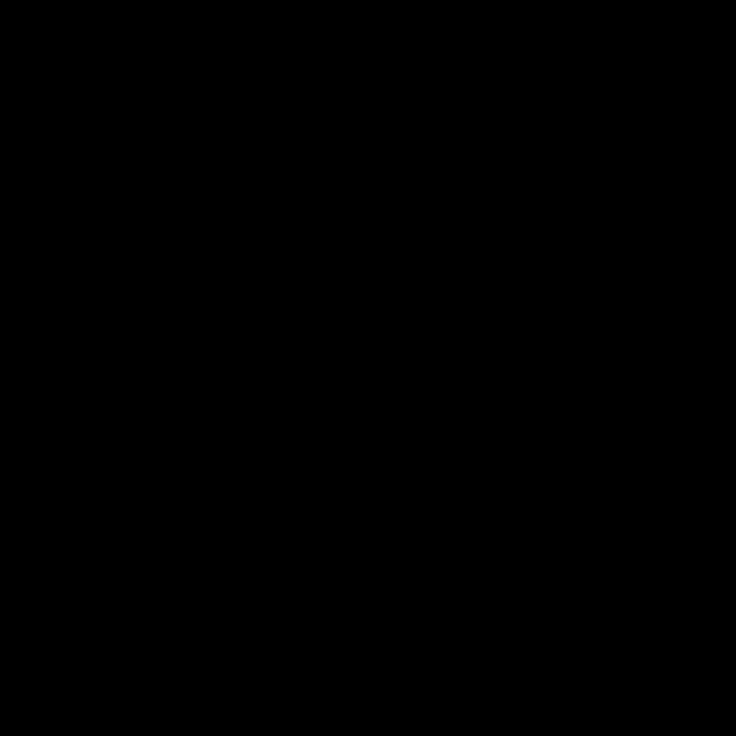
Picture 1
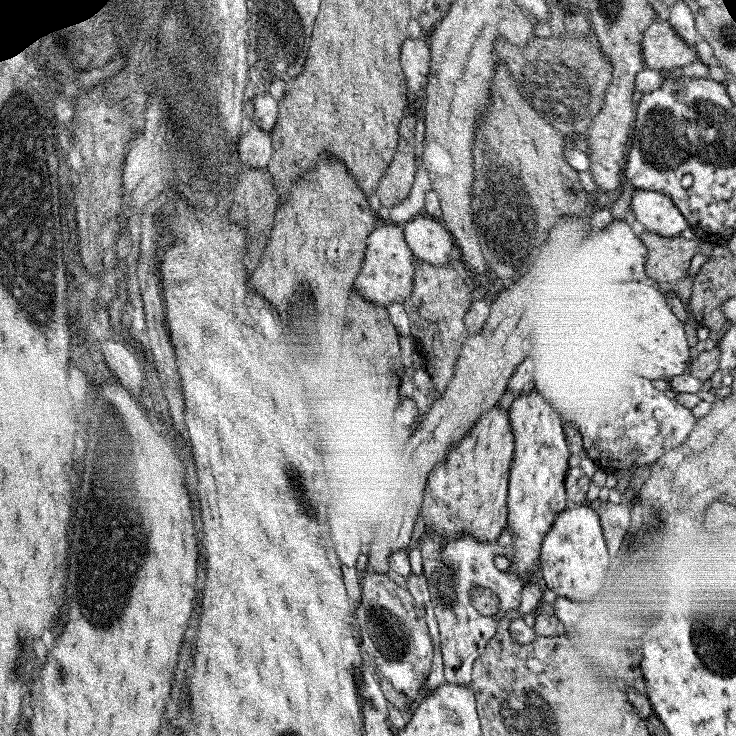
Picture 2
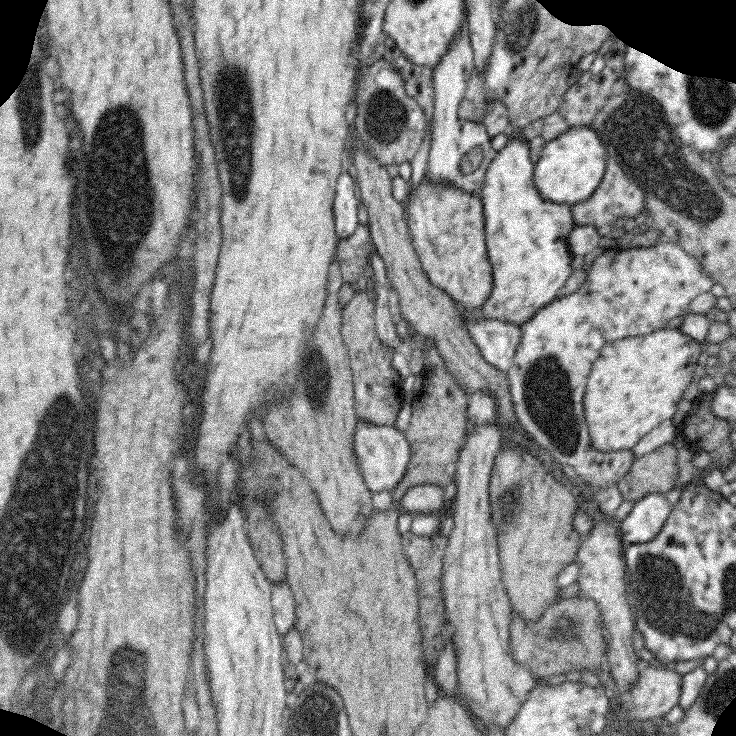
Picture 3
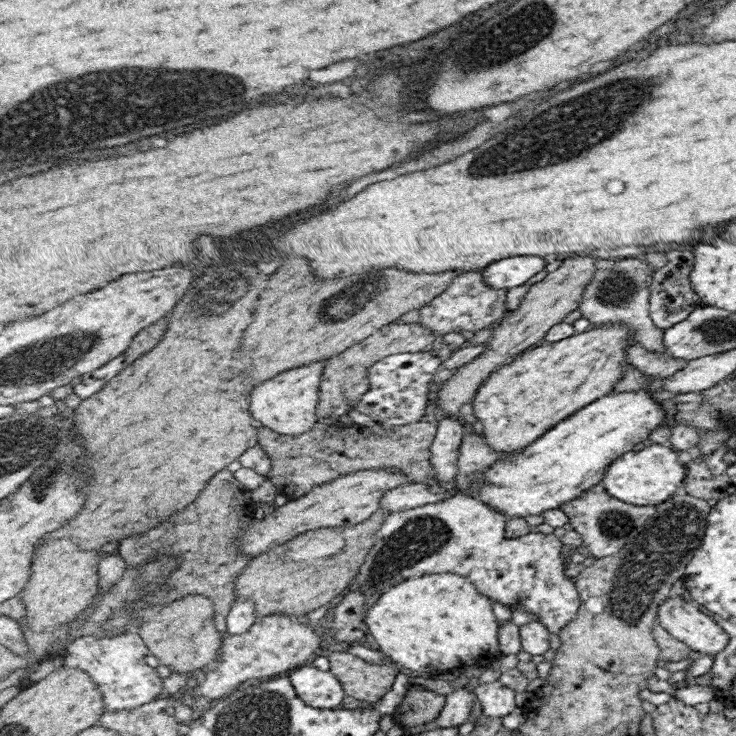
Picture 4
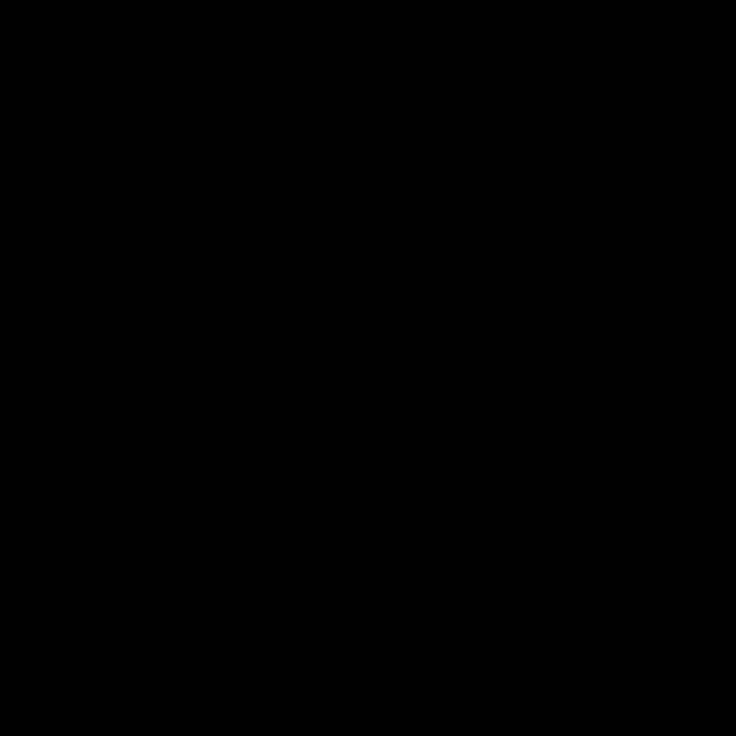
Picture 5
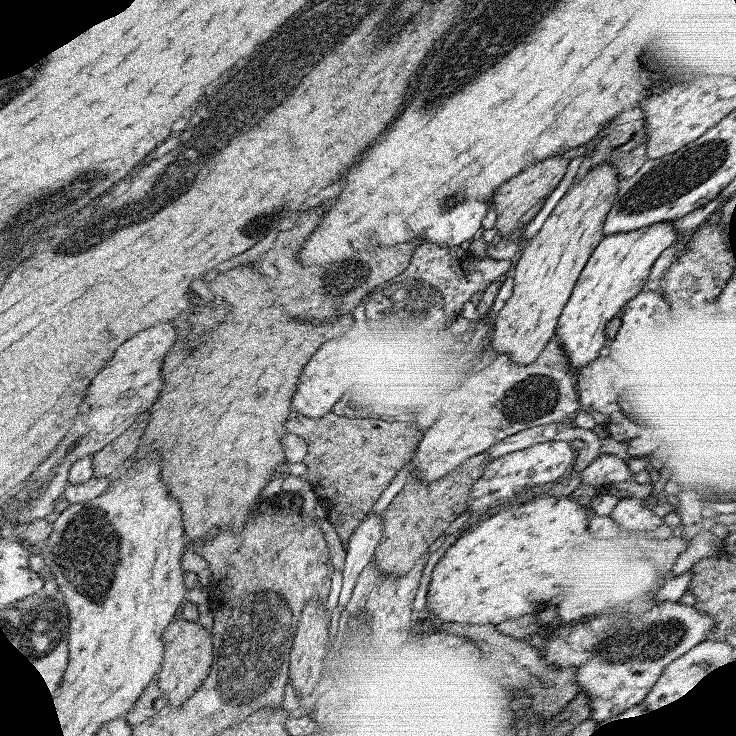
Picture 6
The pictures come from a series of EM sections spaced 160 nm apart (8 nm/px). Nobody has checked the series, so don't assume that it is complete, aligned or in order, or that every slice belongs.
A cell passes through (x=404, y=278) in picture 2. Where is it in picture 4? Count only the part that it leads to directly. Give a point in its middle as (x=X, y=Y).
(x=288, y=405)

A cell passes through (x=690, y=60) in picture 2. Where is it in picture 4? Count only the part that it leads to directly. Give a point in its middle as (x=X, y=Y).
(x=159, y=726)

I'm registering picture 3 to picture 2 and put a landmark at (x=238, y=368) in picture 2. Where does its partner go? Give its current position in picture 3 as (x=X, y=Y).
(x=260, y=372)

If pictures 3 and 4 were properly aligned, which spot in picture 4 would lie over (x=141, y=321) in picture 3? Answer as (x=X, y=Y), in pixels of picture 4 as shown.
(x=327, y=138)

